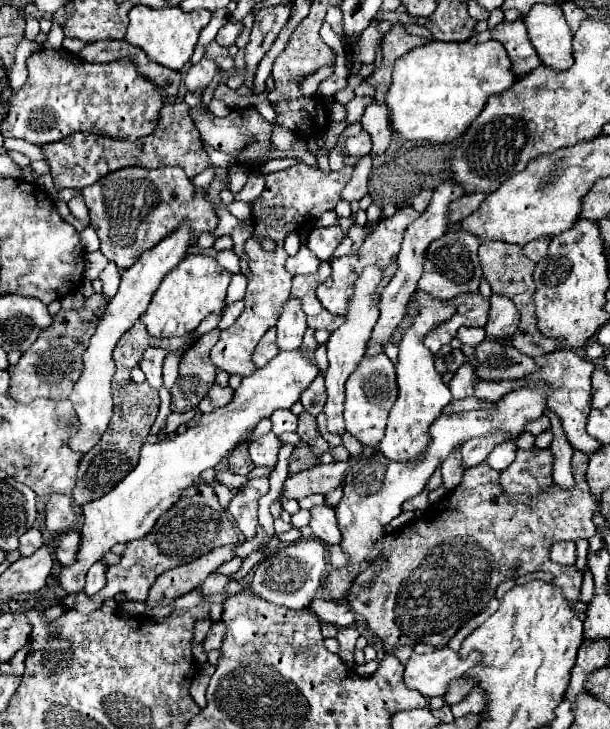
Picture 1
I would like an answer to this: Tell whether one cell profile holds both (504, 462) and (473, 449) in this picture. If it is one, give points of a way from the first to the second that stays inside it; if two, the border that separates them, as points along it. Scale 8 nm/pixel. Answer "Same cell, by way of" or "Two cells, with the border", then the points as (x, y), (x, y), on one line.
Two cells, with the border (486, 462), (488, 454), (492, 452), (492, 450), (498, 444), (503, 444), (504, 442), (514, 440)

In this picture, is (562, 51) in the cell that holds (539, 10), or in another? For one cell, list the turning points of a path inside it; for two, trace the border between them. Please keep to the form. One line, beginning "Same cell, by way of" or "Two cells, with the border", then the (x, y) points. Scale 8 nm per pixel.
Same cell, by way of (548, 33)

